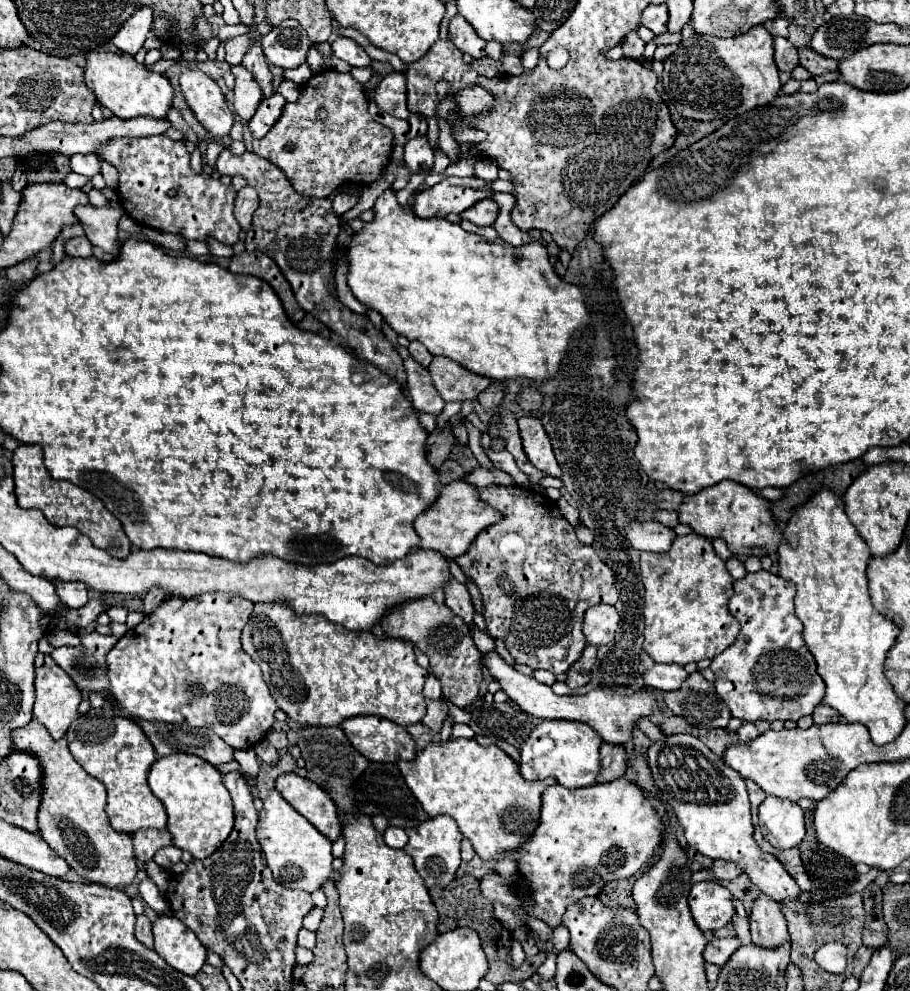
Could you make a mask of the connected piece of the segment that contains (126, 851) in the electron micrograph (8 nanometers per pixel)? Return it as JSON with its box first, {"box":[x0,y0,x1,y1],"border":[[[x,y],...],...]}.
{"box":[13,720,137,890],"border":[[[31,720],[25,728],[13,732],[15,750],[27,750],[41,758],[43,766],[43,800],[39,808],[41,838],[67,860],[83,880],[103,884],[107,888],[125,890],[137,878],[137,858],[129,834],[111,828],[105,814],[107,790],[101,782],[89,776],[83,766],[71,756],[65,740],[53,740],[43,724]]]}

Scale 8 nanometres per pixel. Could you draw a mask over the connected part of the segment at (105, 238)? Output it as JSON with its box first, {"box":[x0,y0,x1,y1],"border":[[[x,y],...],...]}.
{"box":[75,206,123,256],"border":[[[85,206],[85,208],[75,208],[77,218],[81,220],[87,238],[91,240],[93,246],[103,248],[105,252],[119,256],[119,236],[117,236],[117,222],[123,214],[119,208],[95,208],[95,206]]]}

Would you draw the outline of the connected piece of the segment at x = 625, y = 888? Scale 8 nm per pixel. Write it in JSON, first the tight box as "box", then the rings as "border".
{"box":[599,878,635,908],"border":[[[627,878],[627,880],[617,880],[617,882],[609,882],[605,884],[605,888],[599,892],[599,900],[609,906],[609,908],[635,908],[633,896],[631,896],[631,888],[635,884],[635,878]]]}

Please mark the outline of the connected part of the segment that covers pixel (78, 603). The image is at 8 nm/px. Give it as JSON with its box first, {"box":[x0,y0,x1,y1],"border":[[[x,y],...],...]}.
{"box":[55,582,89,608],"border":[[[55,582],[55,590],[57,590],[61,602],[63,602],[67,608],[81,608],[85,602],[89,602],[87,588],[85,588],[85,584],[81,584],[81,582],[73,582],[73,584]]]}

